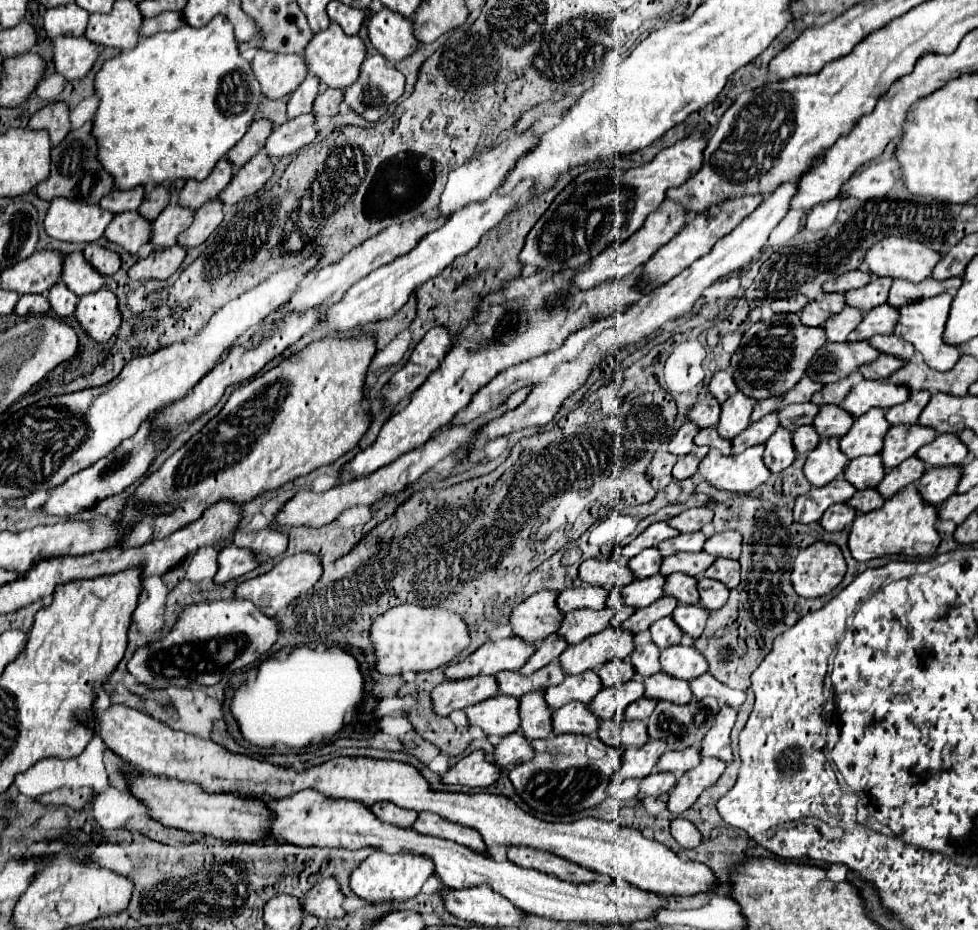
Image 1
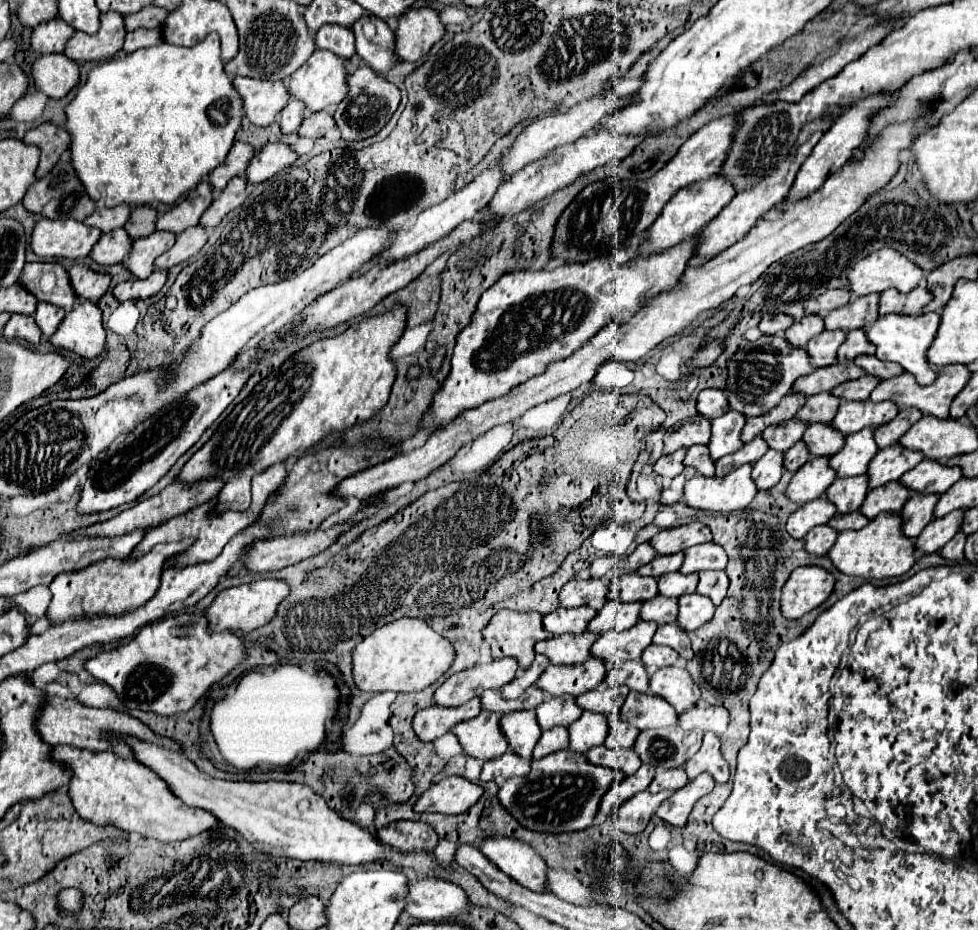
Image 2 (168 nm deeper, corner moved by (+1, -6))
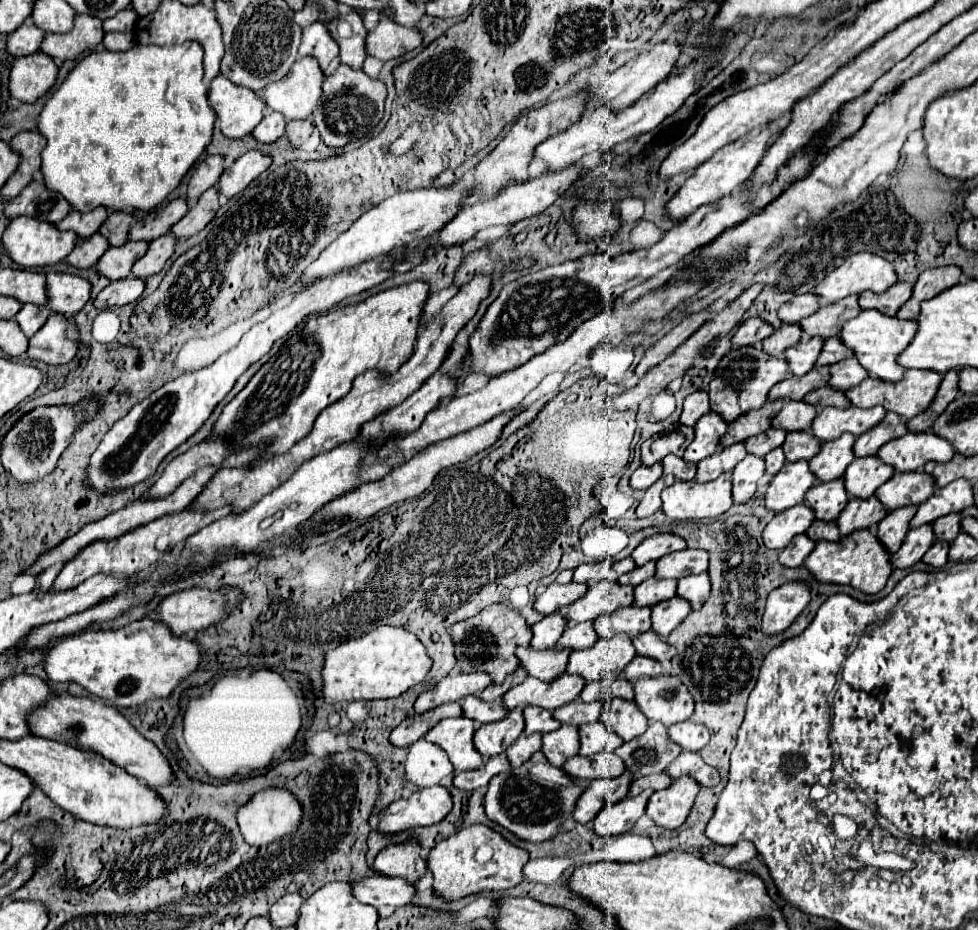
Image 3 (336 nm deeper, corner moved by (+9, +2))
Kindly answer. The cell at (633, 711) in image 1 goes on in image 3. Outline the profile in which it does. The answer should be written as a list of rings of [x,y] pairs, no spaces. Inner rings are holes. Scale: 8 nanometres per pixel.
[[[594,722],[590,726],[582,726],[580,734],[580,756],[594,756],[598,752],[614,752],[622,740],[614,734],[610,734],[610,730],[606,730],[606,726],[602,726],[600,722]]]

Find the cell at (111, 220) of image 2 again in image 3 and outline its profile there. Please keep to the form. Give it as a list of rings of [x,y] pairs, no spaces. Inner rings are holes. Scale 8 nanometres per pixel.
[[[90,210],[86,214],[74,214],[70,212],[62,222],[56,224],[58,230],[72,230],[78,234],[78,238],[88,238],[94,232],[98,232],[98,228],[102,226],[102,222],[106,220],[106,210]]]

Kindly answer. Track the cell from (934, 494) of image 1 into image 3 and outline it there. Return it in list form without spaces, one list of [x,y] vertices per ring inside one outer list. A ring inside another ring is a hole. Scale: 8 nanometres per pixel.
[[[906,506],[906,510],[896,510],[894,514],[886,514],[886,518],[878,524],[876,538],[890,554],[894,554],[902,546],[910,518],[914,514],[916,514],[916,506]]]

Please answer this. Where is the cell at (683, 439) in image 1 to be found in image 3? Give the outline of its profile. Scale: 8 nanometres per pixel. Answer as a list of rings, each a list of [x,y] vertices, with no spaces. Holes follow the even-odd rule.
[[[662,464],[650,466],[650,468],[640,466],[640,468],[636,468],[634,474],[630,476],[630,488],[634,488],[634,490],[646,490],[646,488],[650,488],[660,476],[662,476]]]

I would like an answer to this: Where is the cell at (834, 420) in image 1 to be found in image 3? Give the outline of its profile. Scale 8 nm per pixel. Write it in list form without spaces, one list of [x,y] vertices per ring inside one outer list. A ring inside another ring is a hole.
[[[810,432],[806,434],[786,434],[786,440],[782,444],[784,456],[788,462],[798,462],[798,460],[810,460],[818,454],[820,450],[818,438],[810,438]]]

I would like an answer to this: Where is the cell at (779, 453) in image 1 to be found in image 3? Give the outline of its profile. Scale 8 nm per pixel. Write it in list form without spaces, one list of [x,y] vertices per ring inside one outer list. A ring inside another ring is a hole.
[[[748,454],[732,470],[732,498],[734,504],[746,504],[756,492],[756,482],[764,476],[764,460]]]

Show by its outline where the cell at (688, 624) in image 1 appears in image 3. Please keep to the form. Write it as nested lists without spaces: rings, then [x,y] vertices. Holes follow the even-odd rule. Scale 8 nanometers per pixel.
[[[648,630],[646,634],[640,634],[638,638],[632,640],[636,654],[638,656],[646,656],[646,658],[654,658],[656,662],[664,662],[674,658],[676,650],[666,646],[666,642],[662,638],[658,638],[658,634],[654,634],[652,630]]]

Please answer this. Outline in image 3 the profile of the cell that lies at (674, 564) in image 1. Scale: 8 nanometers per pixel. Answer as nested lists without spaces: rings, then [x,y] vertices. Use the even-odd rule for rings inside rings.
[[[648,578],[646,582],[642,582],[642,586],[634,588],[634,606],[656,606],[664,600],[674,598],[676,590],[676,582],[670,580],[662,580],[658,582],[656,578]]]

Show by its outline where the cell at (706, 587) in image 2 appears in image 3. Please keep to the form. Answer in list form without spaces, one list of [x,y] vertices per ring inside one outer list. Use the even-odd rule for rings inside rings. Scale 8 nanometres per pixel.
[[[704,572],[704,574],[696,574],[694,578],[682,578],[682,580],[678,580],[676,596],[684,598],[686,602],[690,602],[690,608],[692,610],[700,610],[700,606],[710,596],[708,574]]]

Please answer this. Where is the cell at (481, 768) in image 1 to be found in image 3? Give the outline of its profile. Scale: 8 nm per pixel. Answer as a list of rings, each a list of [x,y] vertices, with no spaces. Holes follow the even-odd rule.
[[[434,786],[414,792],[406,800],[398,800],[380,812],[378,832],[394,836],[410,828],[432,826],[444,820],[450,812],[450,794],[444,786]]]

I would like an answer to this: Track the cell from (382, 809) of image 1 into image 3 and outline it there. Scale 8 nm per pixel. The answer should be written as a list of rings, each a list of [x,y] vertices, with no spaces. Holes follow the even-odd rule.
[[[408,840],[404,844],[392,844],[386,850],[382,850],[376,856],[374,870],[380,876],[388,878],[404,878],[406,882],[416,882],[422,878],[422,872],[426,870],[426,860],[420,858],[420,846],[414,840]]]

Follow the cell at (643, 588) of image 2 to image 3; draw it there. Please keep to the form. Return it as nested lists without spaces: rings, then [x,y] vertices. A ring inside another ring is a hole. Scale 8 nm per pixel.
[[[598,582],[588,588],[588,592],[574,604],[564,610],[564,618],[568,624],[580,624],[598,620],[600,616],[612,614],[622,606],[630,606],[634,602],[632,586],[618,586],[616,582]]]

